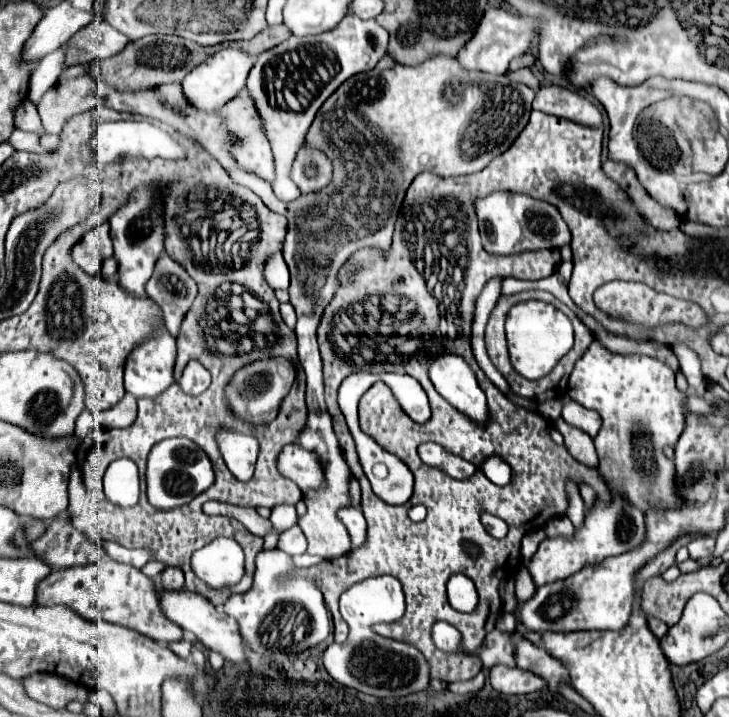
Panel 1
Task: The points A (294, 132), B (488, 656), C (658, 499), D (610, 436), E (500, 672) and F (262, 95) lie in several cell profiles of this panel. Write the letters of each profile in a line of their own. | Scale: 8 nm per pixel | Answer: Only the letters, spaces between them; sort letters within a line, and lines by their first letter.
A F
B
C D
E

